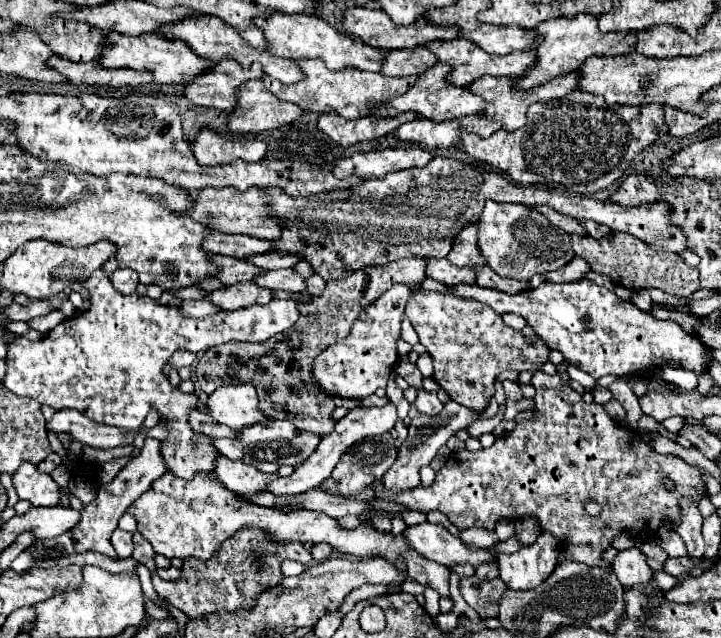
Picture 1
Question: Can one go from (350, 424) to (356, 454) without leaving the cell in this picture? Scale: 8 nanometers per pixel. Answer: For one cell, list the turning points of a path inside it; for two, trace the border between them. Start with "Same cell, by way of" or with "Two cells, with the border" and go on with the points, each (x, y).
Two cells, with the border (320, 487), (322, 482), (327, 480), (328, 476), (334, 471), (342, 454), (352, 444), (369, 437), (390, 433)

